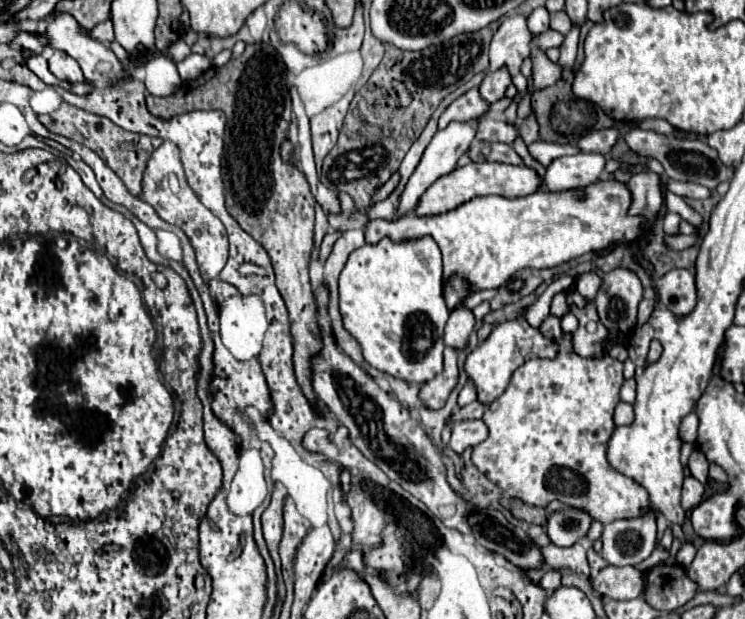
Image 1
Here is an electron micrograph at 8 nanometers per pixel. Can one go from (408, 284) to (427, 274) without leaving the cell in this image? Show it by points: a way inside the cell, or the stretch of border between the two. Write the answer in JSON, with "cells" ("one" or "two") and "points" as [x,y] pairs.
{"cells":"one","points":[[421,289]]}

